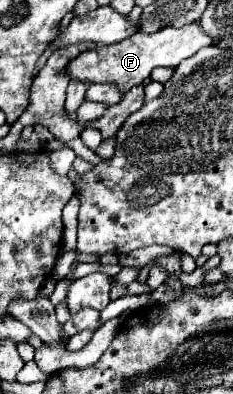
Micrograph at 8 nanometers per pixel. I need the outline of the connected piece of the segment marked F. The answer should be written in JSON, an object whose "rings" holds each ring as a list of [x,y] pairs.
{"rings":[[[199,21],[187,23],[181,29],[173,29],[173,27],[163,27],[155,33],[133,33],[131,37],[111,43],[111,45],[97,45],[91,51],[81,53],[77,59],[73,59],[67,65],[67,75],[71,79],[83,79],[89,83],[115,83],[121,93],[125,93],[125,89],[131,89],[133,85],[143,83],[151,71],[155,67],[171,67],[175,69],[183,59],[195,55],[201,47],[215,43],[215,37],[209,37]]]}

